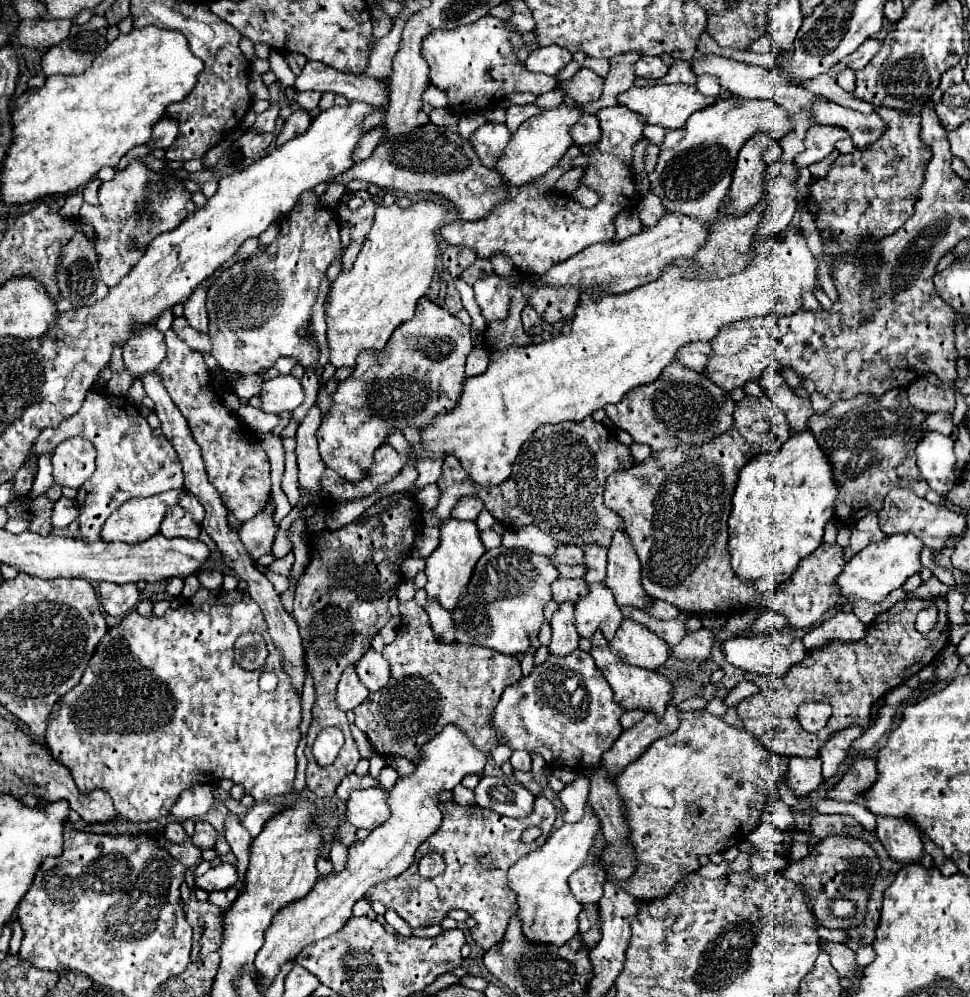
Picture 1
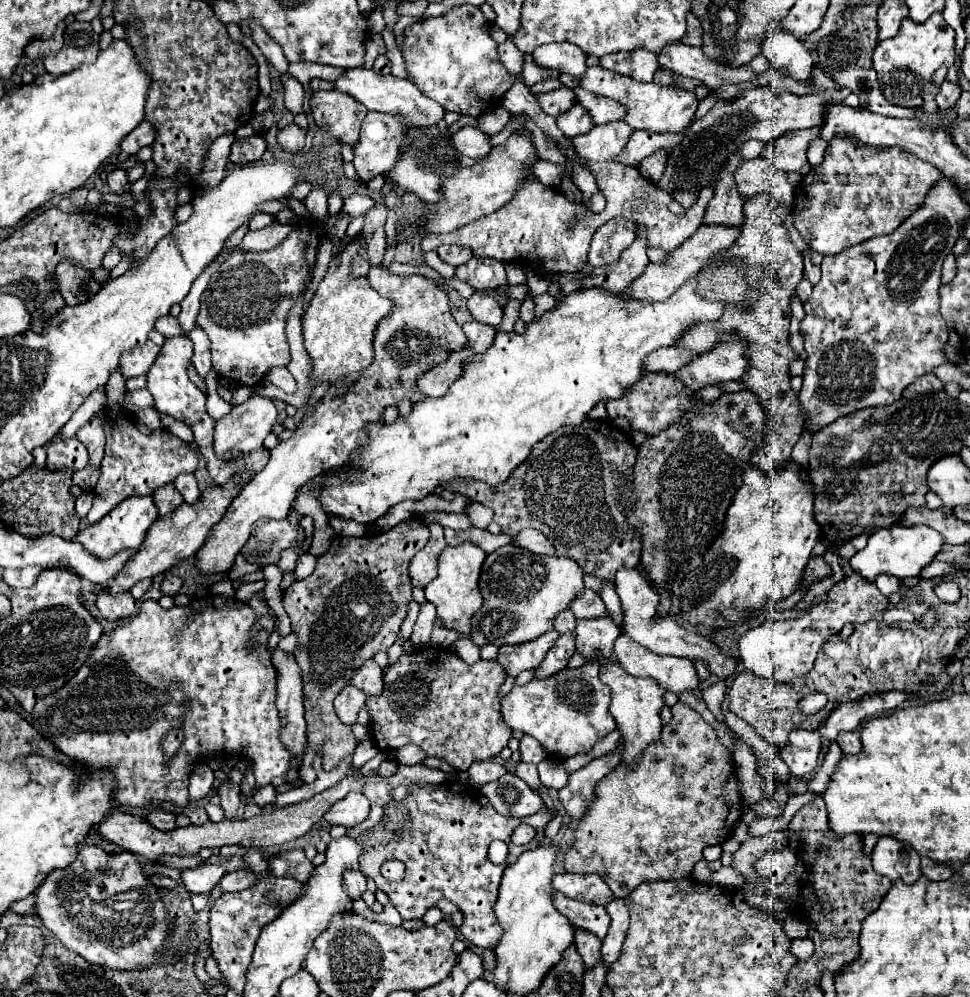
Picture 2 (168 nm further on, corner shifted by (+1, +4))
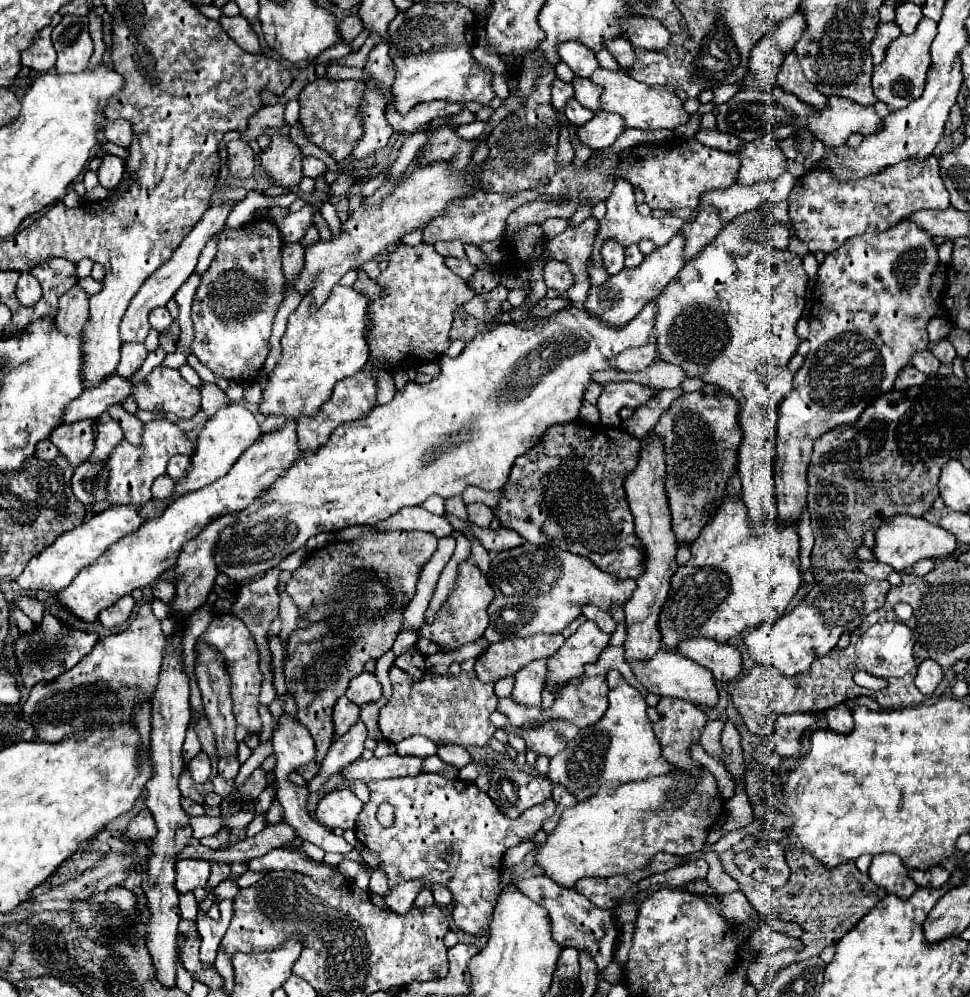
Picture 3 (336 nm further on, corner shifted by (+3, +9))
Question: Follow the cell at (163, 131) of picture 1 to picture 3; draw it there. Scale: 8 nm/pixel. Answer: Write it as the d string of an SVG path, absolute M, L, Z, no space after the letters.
M119 118L119 120L115 120L115 122L111 122L111 124L107 126L105 136L107 136L113 144L123 146L123 148L129 148L129 146L131 146L131 138L133 138L133 126L131 126L131 122Z

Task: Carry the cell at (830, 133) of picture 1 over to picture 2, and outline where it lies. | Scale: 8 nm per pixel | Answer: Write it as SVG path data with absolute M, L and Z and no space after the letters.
M819 129L785 133L777 141L765 145L763 159L769 161L773 169L801 169L807 163L805 153L813 139L819 139Z

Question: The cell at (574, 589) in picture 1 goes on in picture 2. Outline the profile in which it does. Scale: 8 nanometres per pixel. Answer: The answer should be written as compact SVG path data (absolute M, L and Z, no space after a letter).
M585 589L583 595L571 603L571 611L577 619L597 619L597 617L607 615L605 603L591 589Z

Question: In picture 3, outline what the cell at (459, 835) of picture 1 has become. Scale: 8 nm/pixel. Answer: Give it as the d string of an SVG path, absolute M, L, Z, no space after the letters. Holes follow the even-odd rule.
M441 774L379 780L379 784L369 784L369 790L371 800L357 816L355 836L365 848L379 854L381 864L377 870L387 874L389 888L405 880L421 880L421 888L431 888L433 884L447 886L455 904L453 922L471 936L489 934L503 854L511 846L531 840L543 822L555 814L555 802L549 798L525 810L519 818L509 820L475 784L459 778L449 780ZM381 802L389 802L395 808L395 824L391 828L383 828L375 818Z

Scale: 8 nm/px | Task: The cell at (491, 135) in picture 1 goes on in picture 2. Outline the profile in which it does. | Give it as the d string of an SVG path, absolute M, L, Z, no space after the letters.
M463 127L451 137L451 141L457 149L459 163L463 167L475 165L481 157L485 157L491 151L489 137L479 127Z

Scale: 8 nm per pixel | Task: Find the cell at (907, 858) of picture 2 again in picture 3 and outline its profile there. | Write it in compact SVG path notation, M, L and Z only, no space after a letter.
M895 854L875 856L869 868L869 876L875 884L885 888L889 894L897 894L901 898L911 896L917 888L917 884L909 878L903 860Z

